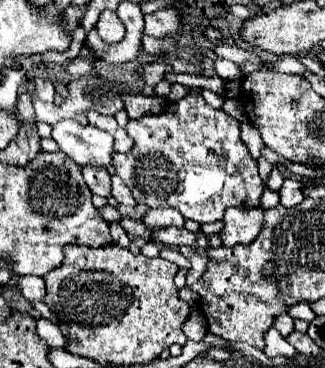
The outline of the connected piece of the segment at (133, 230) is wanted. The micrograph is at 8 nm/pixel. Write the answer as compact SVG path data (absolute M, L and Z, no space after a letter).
M122 217L122 219L120 219L120 223L124 225L126 233L130 233L130 235L138 235L138 237L144 237L146 241L152 241L150 231L148 231L148 227L146 227L142 221L132 221L132 219Z

